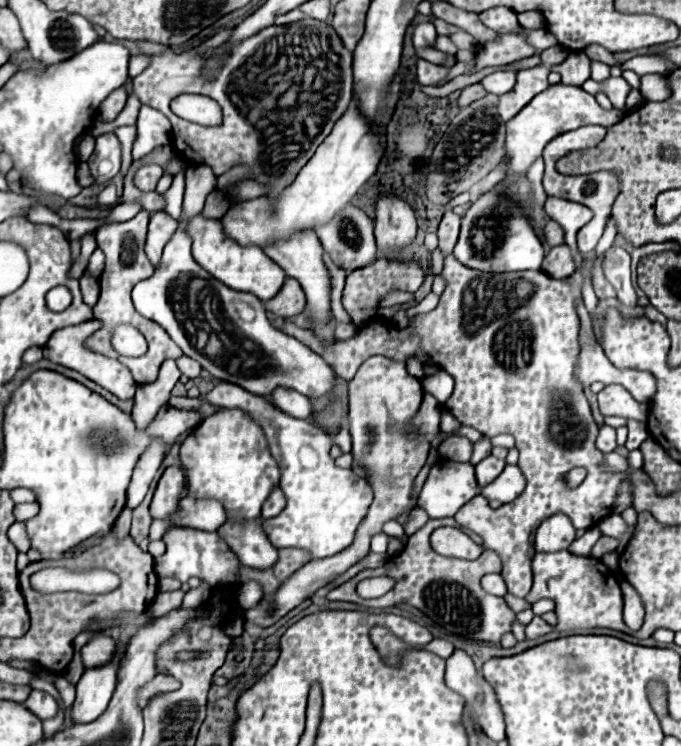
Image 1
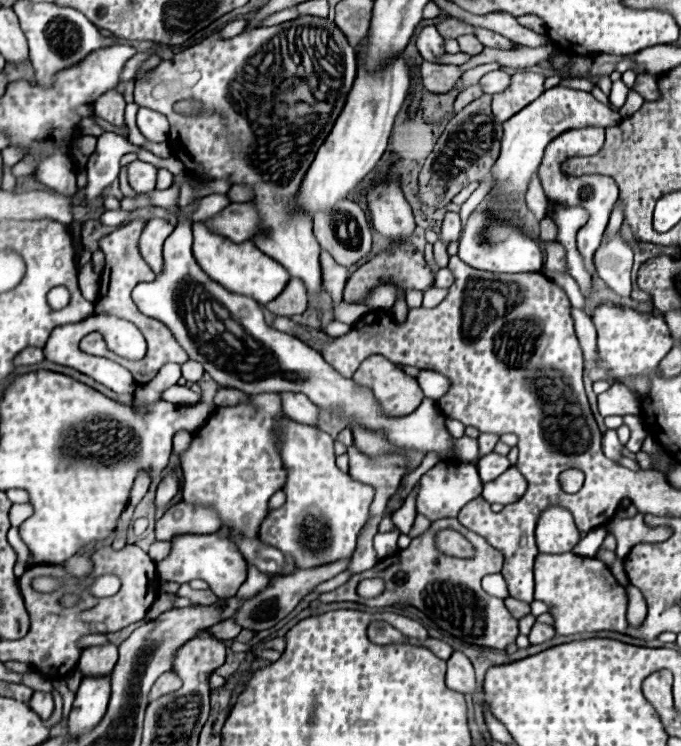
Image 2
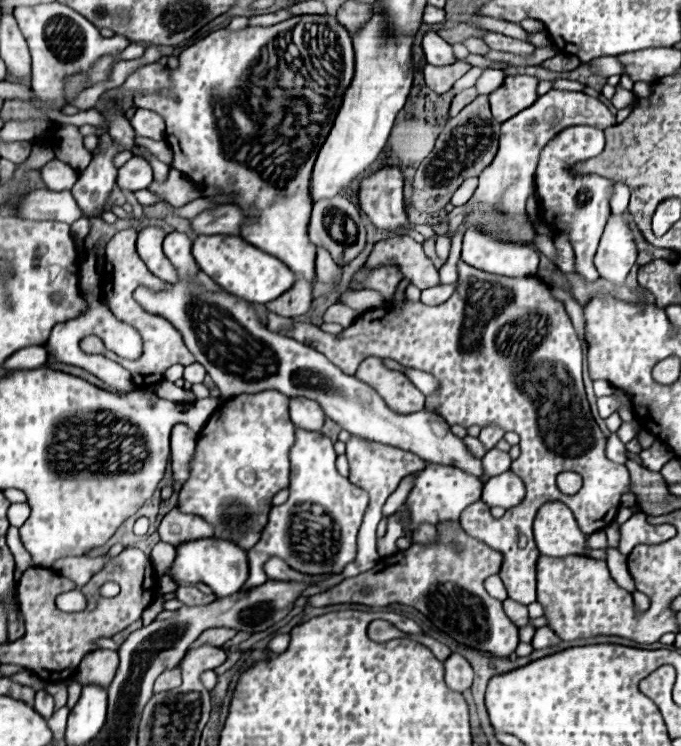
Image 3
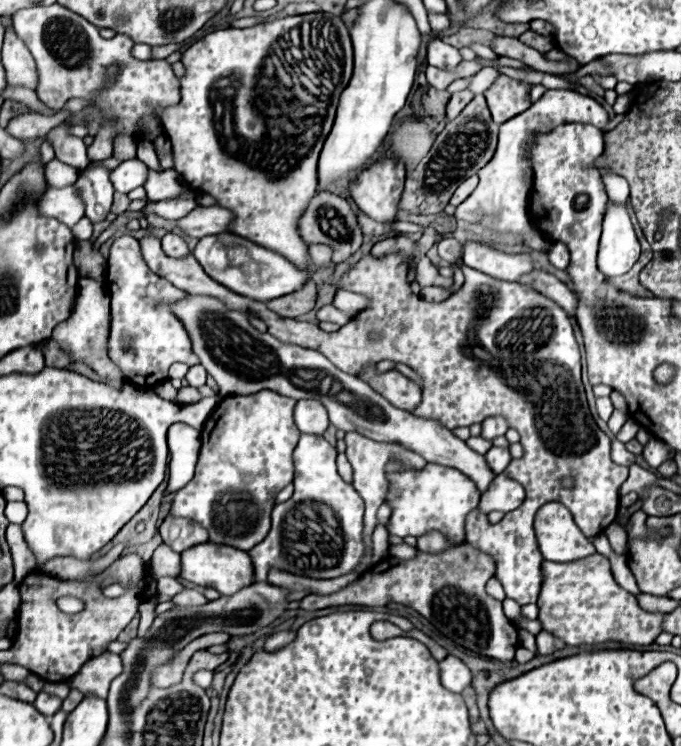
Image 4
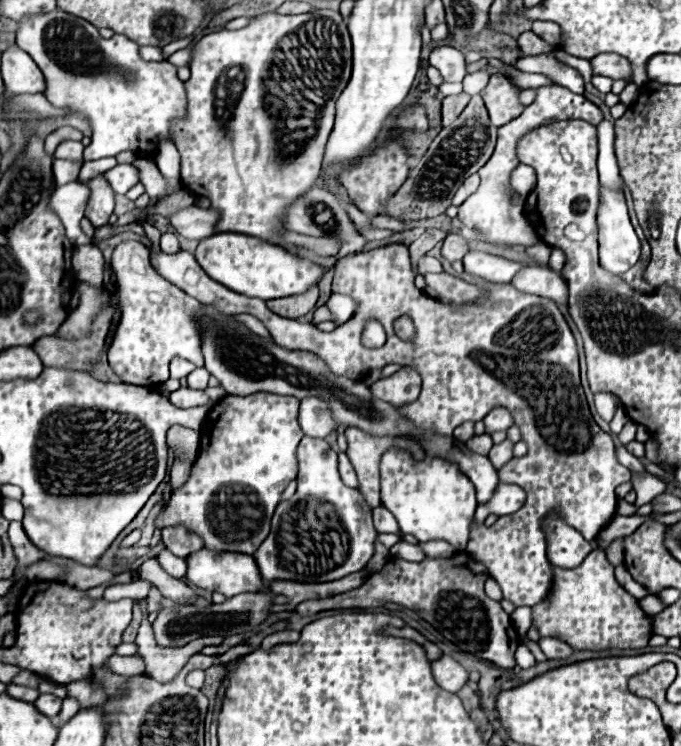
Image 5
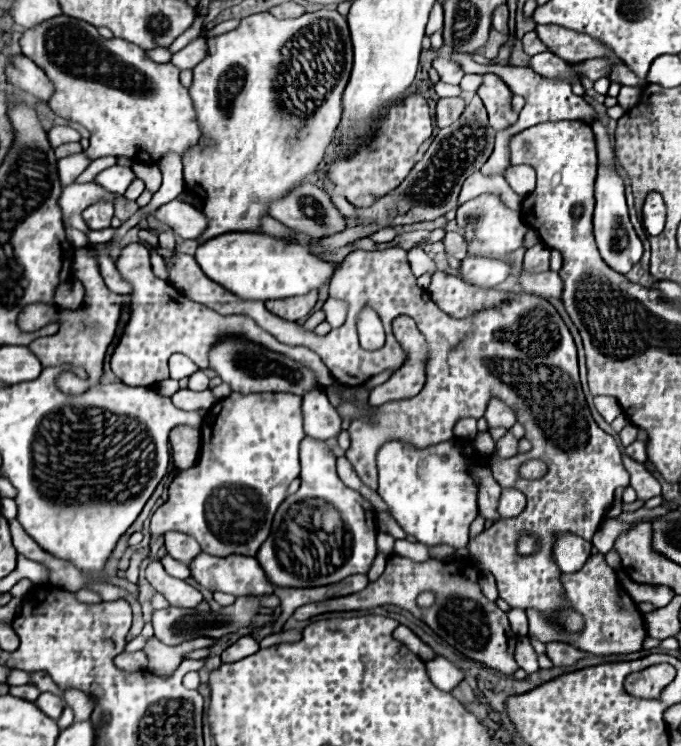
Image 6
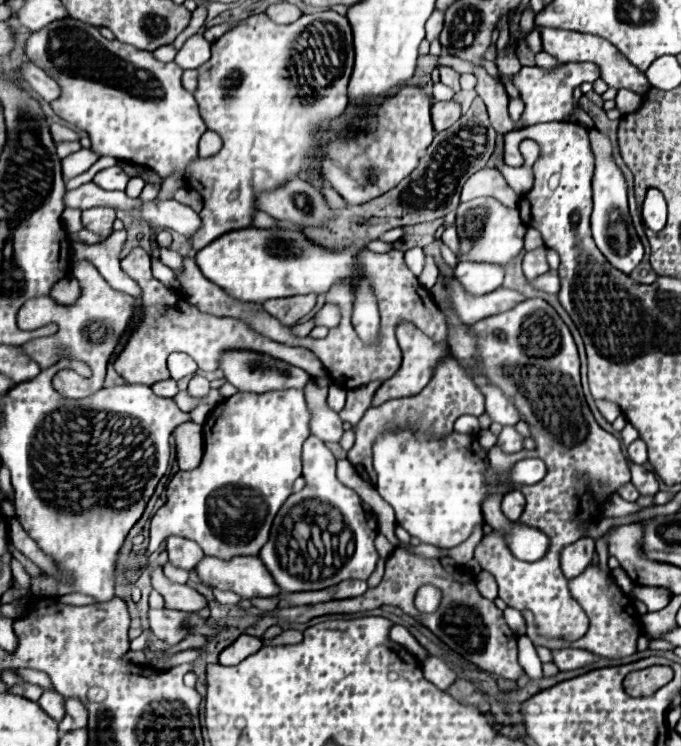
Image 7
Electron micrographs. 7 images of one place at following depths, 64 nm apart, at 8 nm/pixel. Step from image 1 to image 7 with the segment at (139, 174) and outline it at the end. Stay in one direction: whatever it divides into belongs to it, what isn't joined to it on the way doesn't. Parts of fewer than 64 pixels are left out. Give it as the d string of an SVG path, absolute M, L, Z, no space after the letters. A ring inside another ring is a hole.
M118 166L106 168L106 170L98 172L98 176L94 176L94 184L104 190L124 190L128 180L130 180L130 176Z

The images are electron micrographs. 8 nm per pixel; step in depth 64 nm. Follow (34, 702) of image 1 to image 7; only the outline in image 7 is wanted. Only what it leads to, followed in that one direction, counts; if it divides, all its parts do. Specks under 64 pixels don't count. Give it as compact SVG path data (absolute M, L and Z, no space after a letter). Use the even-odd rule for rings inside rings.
M46 690L46 692L40 696L38 704L42 706L42 710L44 710L48 716L52 716L56 722L60 722L60 720L66 716L64 700L66 700L66 698L60 696L58 692L54 692L54 690Z

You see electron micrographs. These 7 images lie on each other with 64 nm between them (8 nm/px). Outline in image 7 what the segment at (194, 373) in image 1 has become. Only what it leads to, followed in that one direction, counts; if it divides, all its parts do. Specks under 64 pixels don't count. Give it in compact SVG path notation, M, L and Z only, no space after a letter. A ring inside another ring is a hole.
M194 376L190 380L190 386L188 386L188 394L202 400L206 394L210 392L210 382L204 378L204 376Z

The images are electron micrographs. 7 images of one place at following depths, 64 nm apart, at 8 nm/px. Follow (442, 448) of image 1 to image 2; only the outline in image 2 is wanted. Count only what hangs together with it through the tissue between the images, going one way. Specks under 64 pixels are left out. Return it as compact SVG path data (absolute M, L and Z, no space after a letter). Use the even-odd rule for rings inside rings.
M462 436L456 440L456 452L462 460L478 460L478 442L474 438L468 438L468 436Z

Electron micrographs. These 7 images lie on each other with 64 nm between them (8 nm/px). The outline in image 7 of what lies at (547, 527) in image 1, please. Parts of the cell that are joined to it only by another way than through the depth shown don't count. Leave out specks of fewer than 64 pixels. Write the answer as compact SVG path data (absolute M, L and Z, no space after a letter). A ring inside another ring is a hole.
M580 538L578 542L574 542L562 549L560 554L560 564L564 570L564 576L568 580L580 576L594 558L594 540L592 538Z

